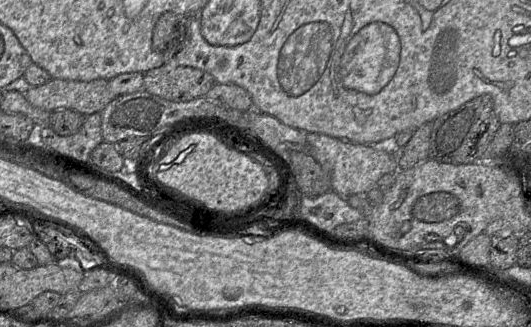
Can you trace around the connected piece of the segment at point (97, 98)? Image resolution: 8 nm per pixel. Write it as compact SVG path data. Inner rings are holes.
M51 78L43 85L31 86L24 93L28 102L46 112L53 112L59 109L75 110L83 115L90 115L101 112L105 106L112 100L111 93L107 89L108 80L95 79L92 81L71 81Z

